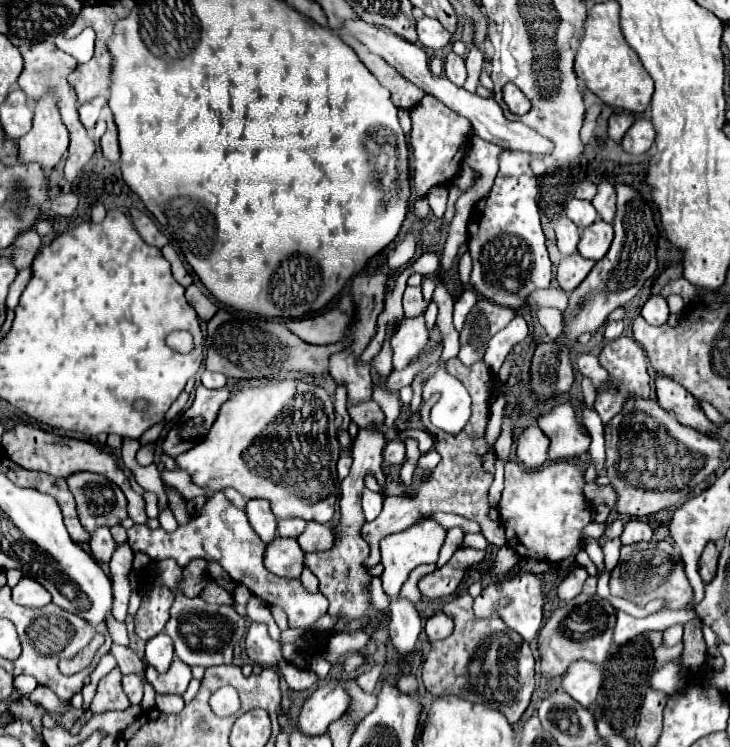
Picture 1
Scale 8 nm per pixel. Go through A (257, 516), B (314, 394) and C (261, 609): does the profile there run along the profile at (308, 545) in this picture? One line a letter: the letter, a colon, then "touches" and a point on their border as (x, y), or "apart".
A: apart
B: touches (318, 522)
C: apart

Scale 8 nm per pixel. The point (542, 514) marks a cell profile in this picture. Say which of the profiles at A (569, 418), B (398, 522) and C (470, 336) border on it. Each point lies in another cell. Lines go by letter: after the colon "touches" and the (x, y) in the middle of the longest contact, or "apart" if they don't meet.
A: touches (560, 460)
B: touches (503, 531)
C: apart

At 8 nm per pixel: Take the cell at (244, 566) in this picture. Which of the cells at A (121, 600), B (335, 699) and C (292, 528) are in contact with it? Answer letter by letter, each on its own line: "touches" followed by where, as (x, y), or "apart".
A: touches (130, 547)
B: apart
C: apart

